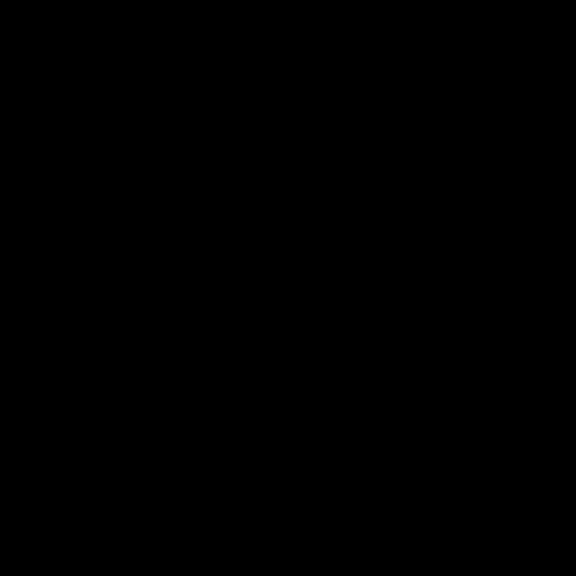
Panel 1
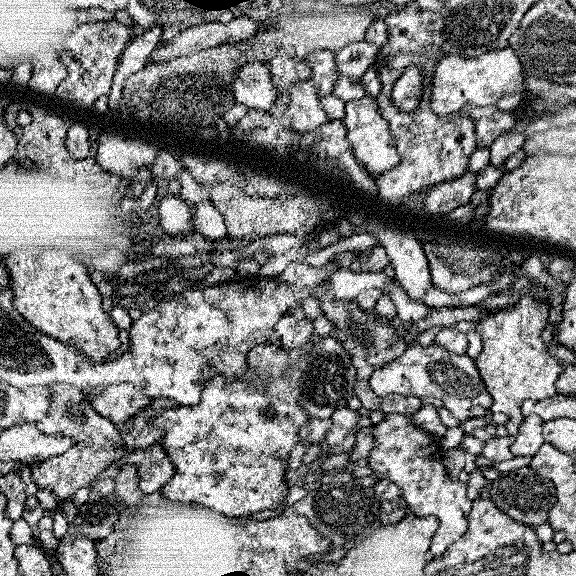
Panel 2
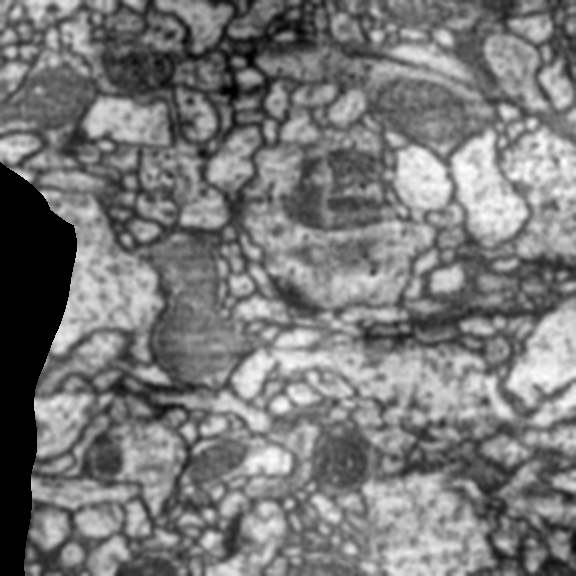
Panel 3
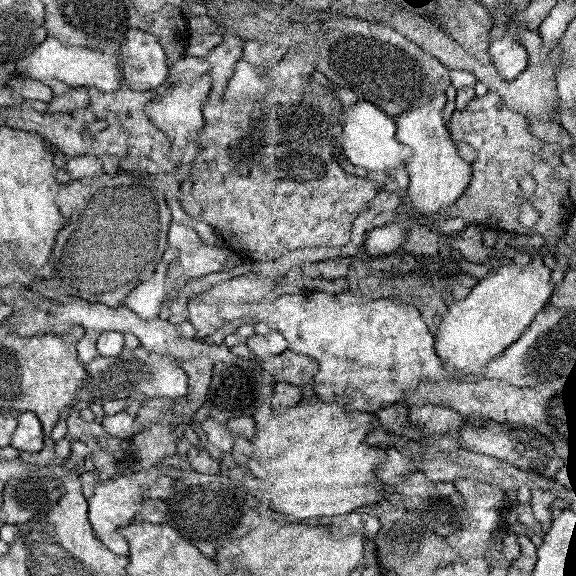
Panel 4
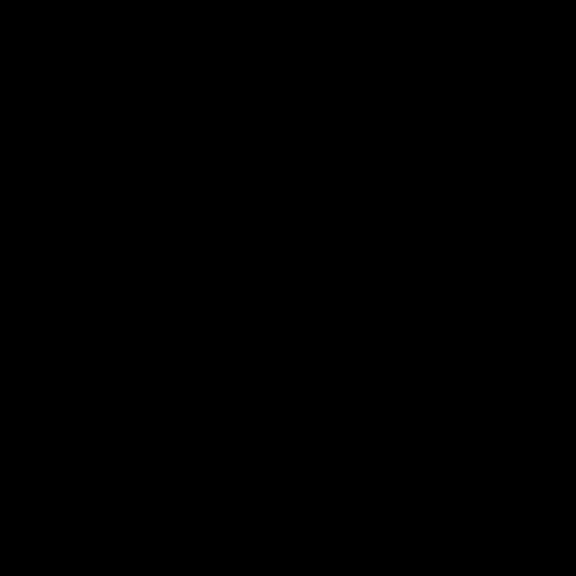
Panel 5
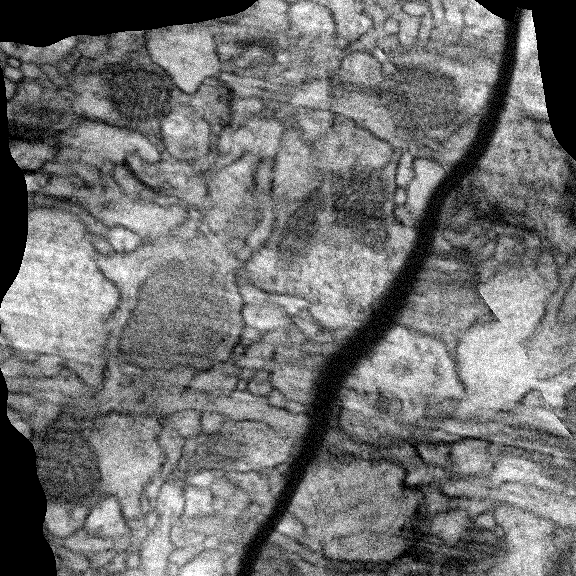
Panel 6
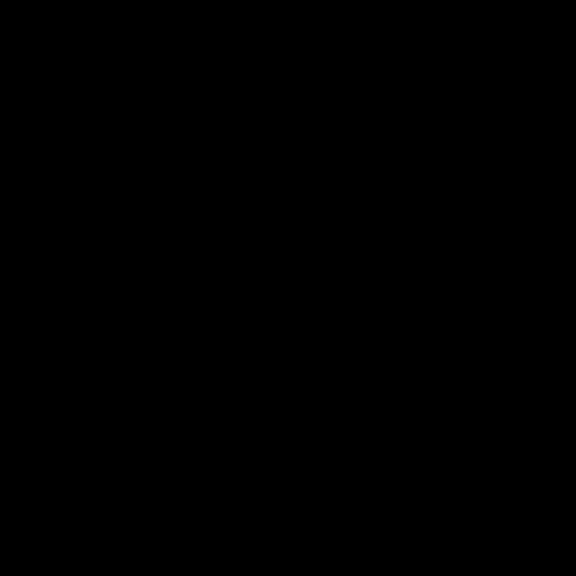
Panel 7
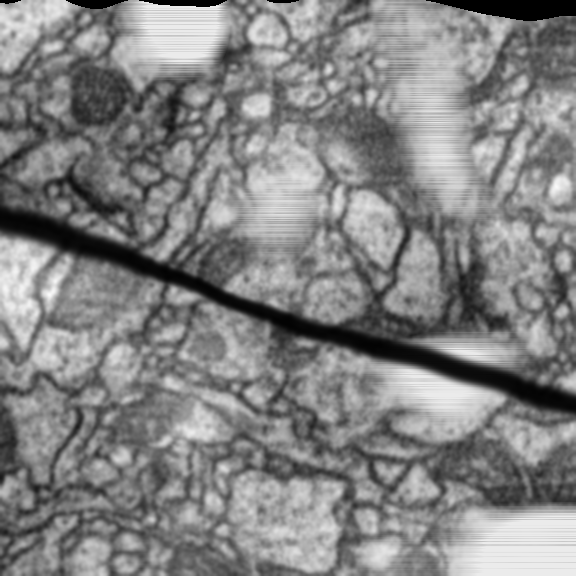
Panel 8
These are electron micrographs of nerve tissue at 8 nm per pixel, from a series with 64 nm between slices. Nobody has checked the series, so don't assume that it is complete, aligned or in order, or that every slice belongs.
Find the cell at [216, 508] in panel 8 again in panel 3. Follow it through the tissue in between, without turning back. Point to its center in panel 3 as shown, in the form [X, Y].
[326, 506]

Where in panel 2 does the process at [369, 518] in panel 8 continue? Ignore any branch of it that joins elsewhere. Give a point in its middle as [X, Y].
[154, 470]

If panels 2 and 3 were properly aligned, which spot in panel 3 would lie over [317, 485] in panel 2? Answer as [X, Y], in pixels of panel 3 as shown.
[351, 559]

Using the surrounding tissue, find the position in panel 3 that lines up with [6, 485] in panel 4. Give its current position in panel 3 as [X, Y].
[117, 574]

